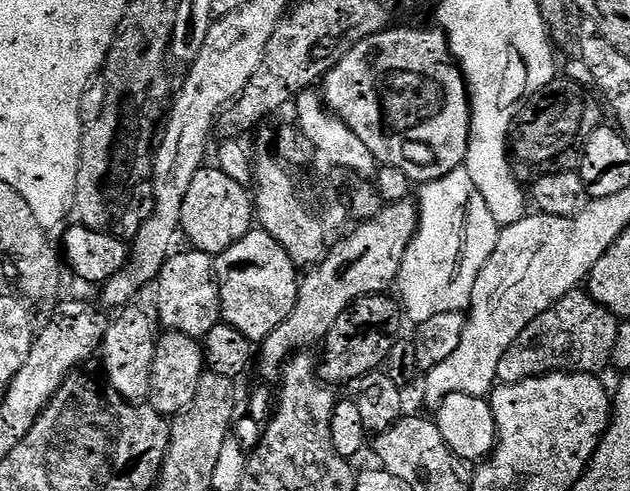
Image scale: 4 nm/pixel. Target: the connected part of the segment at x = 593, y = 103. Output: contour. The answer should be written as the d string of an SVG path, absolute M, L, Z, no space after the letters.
M561 76L524 100L509 129L509 153L518 179L536 180L548 174L559 174L578 165L578 151L602 125L602 103L592 89Z

